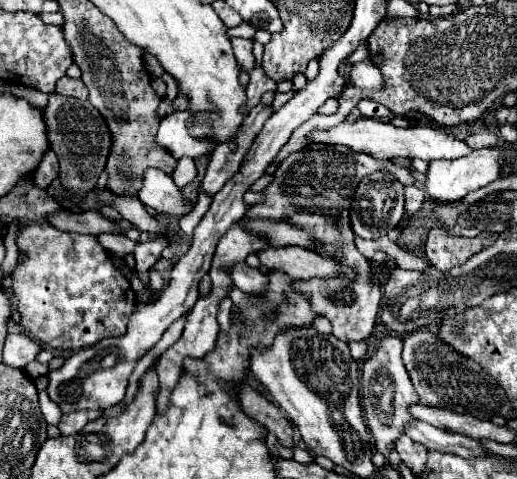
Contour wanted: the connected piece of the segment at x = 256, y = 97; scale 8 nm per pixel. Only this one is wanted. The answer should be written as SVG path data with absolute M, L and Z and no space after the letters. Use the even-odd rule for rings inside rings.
M255 63L253 71L251 71L251 81L249 81L249 91L247 91L247 107L251 109L253 105L257 105L261 101L261 95L267 91L277 91L277 83L271 81L263 69L259 67L259 63Z

